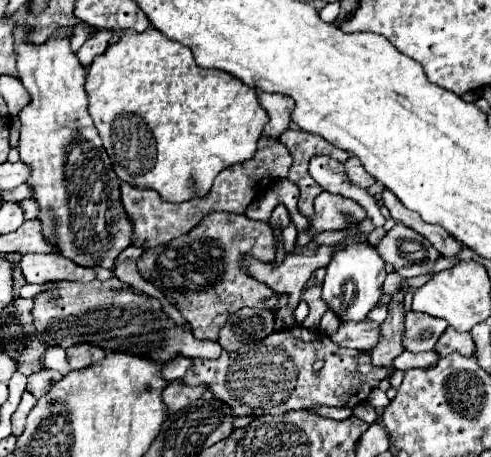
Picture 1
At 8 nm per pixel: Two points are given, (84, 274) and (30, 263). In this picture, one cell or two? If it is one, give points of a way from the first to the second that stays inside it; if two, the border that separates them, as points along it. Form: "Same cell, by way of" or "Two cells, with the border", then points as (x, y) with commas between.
Same cell, by way of (57, 273)

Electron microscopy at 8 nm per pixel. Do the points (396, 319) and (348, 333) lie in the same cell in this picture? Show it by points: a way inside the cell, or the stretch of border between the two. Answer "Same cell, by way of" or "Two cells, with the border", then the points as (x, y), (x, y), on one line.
Two cells, with the border (370, 353), (370, 351), (377, 345), (377, 342), (380, 340), (380, 325)

